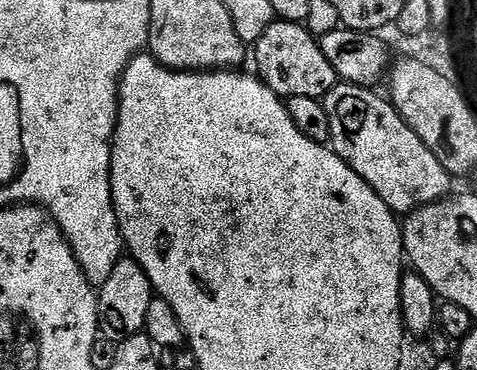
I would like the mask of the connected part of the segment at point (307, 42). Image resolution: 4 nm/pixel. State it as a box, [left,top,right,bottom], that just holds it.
[254,21,338,101]

